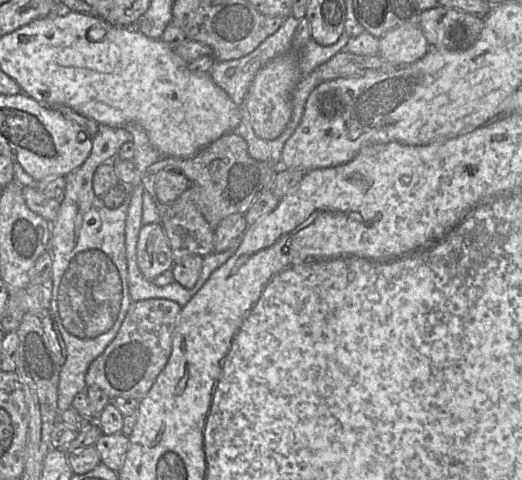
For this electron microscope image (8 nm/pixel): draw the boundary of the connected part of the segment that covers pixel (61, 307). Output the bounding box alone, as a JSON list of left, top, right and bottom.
[47,125,132,412]

